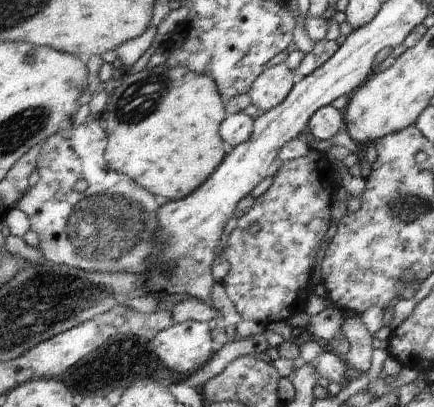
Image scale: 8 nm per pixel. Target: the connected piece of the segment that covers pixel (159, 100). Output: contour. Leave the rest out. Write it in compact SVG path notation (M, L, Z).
M165 63L153 69L145 68L131 76L125 75L118 84L112 87L108 110L102 115L103 124L108 132L108 146L105 152L105 159L108 160L109 167L116 172L127 175L138 186L144 187L148 192L151 192L163 201L179 201L188 198L215 173L215 170L224 162L230 149L220 136L221 124L228 118L229 114L224 106L226 98L219 96L219 92L220 88L213 81L213 78L210 78L208 75L196 74L184 67L167 67Z

